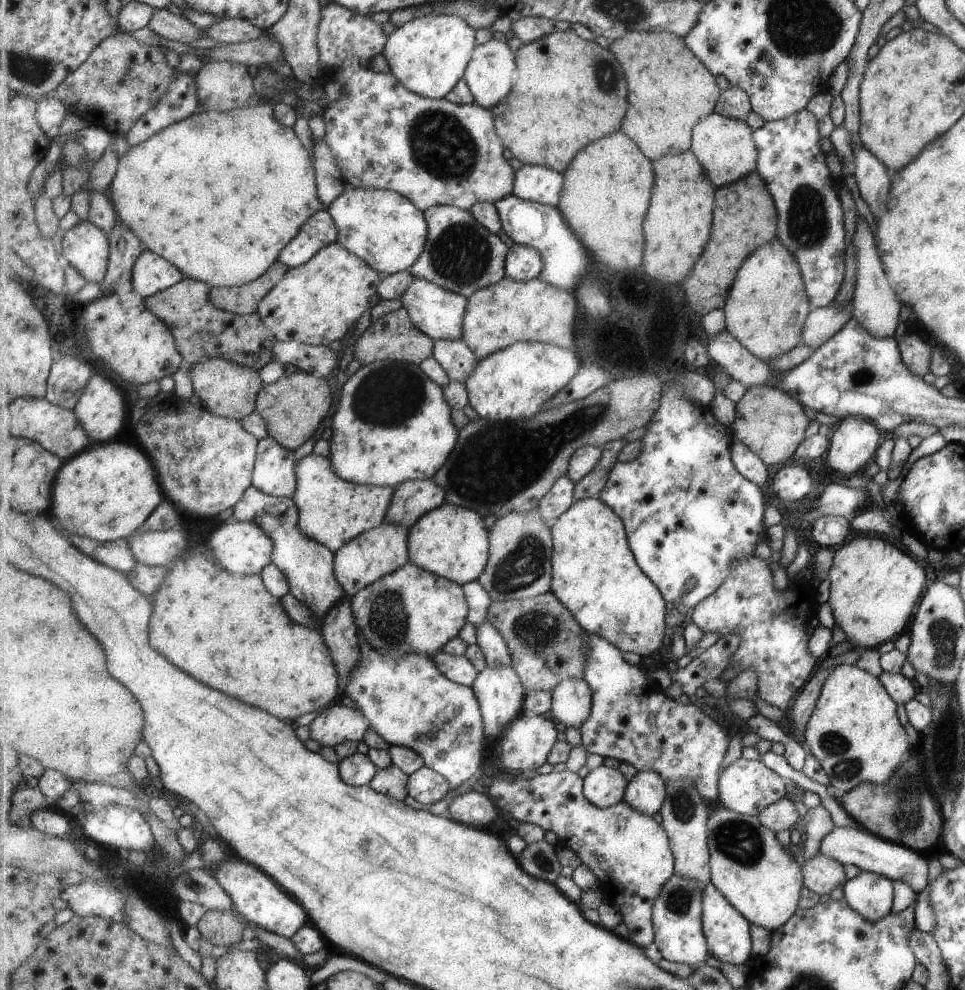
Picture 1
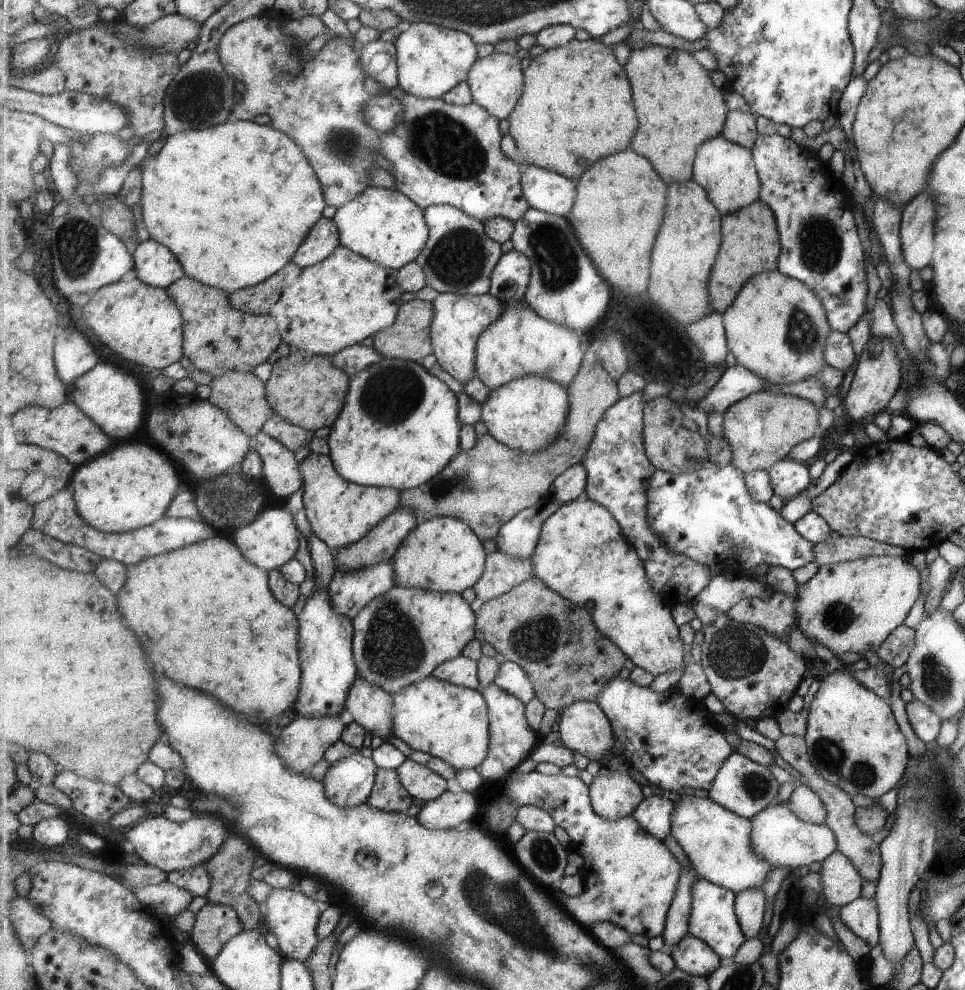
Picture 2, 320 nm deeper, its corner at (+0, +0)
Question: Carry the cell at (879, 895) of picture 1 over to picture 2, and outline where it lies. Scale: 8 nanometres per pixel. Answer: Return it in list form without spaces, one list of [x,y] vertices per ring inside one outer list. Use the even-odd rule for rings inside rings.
[[[874,898],[852,900],[839,909],[838,919],[869,948],[878,944],[878,904]]]

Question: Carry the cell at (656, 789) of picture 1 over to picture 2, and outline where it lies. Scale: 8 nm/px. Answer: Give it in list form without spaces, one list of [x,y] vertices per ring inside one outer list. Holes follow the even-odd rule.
[[[655,790],[651,797],[643,800],[632,815],[648,833],[659,840],[665,840],[672,834],[675,803],[669,797],[664,797],[662,792]]]

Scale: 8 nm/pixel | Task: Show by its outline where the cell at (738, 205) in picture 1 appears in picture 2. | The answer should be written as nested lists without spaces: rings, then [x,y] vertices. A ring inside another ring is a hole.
[[[757,199],[749,207],[732,212],[723,218],[723,244],[710,278],[711,304],[715,311],[725,314],[734,304],[739,291],[762,272],[777,271],[782,255],[782,238],[774,210],[765,201]]]

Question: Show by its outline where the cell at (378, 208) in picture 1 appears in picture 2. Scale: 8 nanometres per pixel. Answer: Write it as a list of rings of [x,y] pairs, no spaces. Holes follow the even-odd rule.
[[[367,187],[350,203],[338,208],[333,219],[340,230],[341,245],[387,268],[399,270],[415,260],[430,239],[425,210],[395,189]]]

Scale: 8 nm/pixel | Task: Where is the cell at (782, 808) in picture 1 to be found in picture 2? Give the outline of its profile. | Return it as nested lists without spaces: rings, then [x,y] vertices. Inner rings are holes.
[[[797,785],[789,798],[790,809],[793,809],[801,820],[816,825],[825,824],[826,808],[822,800],[805,785]]]

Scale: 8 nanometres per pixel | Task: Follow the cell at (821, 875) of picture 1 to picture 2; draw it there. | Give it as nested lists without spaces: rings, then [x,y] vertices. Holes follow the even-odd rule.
[[[833,851],[821,862],[821,896],[825,906],[845,906],[859,898],[861,878],[858,869],[843,853]]]

